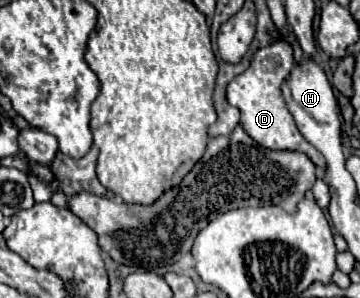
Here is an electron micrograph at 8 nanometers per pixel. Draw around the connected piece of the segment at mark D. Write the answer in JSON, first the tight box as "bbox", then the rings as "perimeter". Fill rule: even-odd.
{"bbox":[225,42,325,168],"perimeter":[[[275,42],[271,46],[265,46],[261,50],[257,50],[253,54],[251,66],[239,74],[233,82],[227,84],[225,96],[227,102],[235,108],[239,108],[241,112],[241,126],[243,130],[261,146],[269,148],[269,150],[297,150],[303,152],[311,158],[311,162],[317,168],[325,168],[325,160],[323,154],[319,150],[315,150],[313,146],[309,146],[309,142],[305,142],[305,138],[301,136],[301,132],[297,130],[293,116],[289,114],[287,106],[285,106],[285,98],[281,94],[281,82],[289,76],[289,70],[293,68],[293,48],[285,42]]]}

